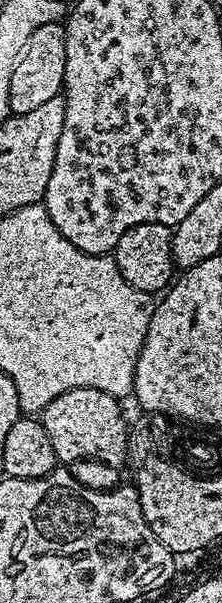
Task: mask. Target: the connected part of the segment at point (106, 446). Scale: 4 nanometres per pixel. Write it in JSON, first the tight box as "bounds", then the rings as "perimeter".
{"bounds":[42,384,128,466],"perimeter":[[[80,384],[77,387],[77,390],[65,389],[57,398],[55,395],[42,411],[42,425],[48,431],[52,445],[56,447],[57,451],[63,453],[65,450],[68,454],[97,454],[102,461],[109,462],[112,466],[122,465],[124,453],[128,450],[128,430],[124,427],[124,414],[120,411],[121,399],[95,386]]]}

